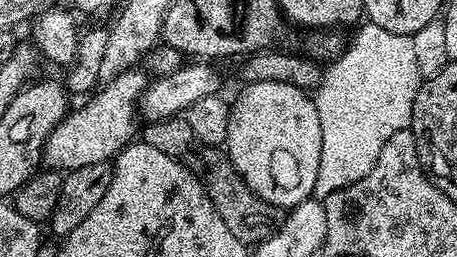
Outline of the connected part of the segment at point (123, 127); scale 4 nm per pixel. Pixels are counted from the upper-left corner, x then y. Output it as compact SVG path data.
M141 68L123 71L119 77L98 89L88 99L90 102L86 106L68 111L65 118L50 130L45 141L43 162L46 167L58 172L68 172L89 164L109 162L116 159L117 155L134 141L133 114L135 118L141 95L147 85L146 71L139 69Z

